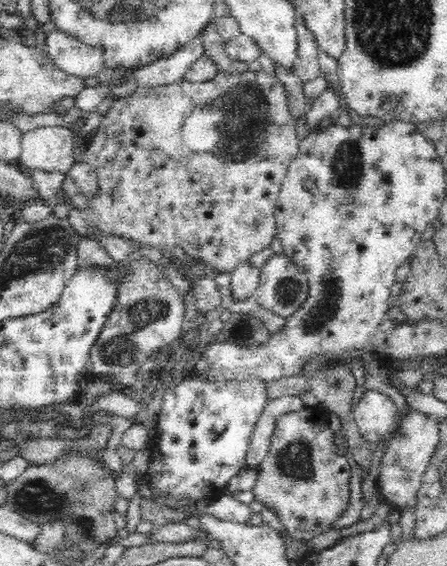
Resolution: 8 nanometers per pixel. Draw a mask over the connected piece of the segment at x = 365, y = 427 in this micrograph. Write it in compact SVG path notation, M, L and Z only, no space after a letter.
M368 389L354 406L354 422L363 439L373 445L388 437L395 424L397 406L377 390Z

